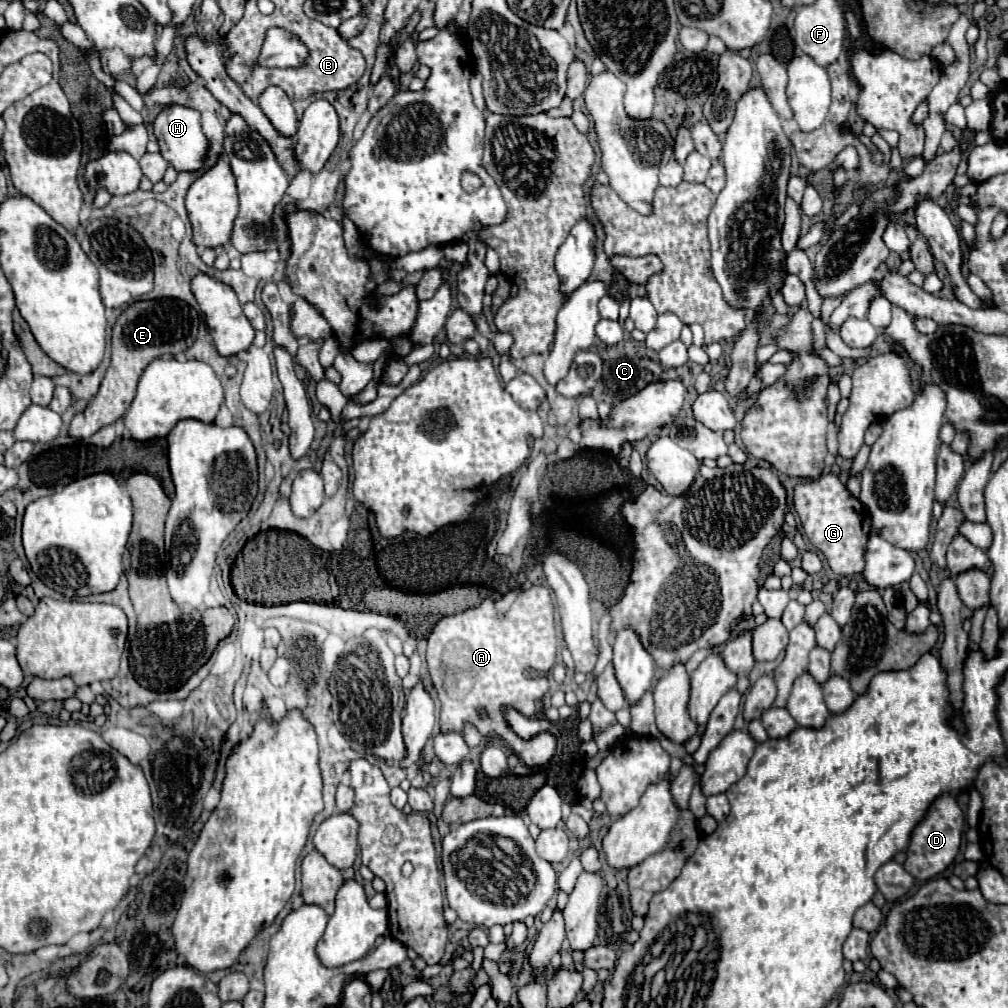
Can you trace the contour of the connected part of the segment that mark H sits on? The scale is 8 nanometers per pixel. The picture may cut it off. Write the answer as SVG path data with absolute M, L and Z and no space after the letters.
M171 105L157 115L153 127L157 143L161 147L161 155L175 171L197 171L203 167L203 159L209 151L209 139L201 131L199 111L183 105Z

